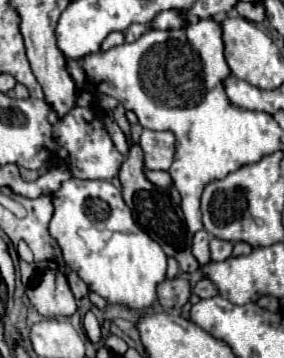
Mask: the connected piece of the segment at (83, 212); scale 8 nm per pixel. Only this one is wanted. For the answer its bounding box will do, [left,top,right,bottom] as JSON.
[50,178,166,310]

